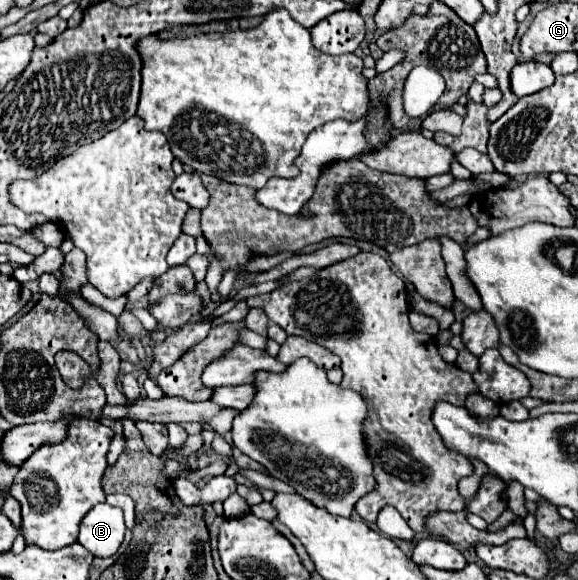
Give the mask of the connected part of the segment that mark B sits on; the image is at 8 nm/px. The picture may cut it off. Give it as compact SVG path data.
M107 502L97 504L81 520L79 544L85 546L93 556L113 556L125 538L125 522L121 508L109 506Z

